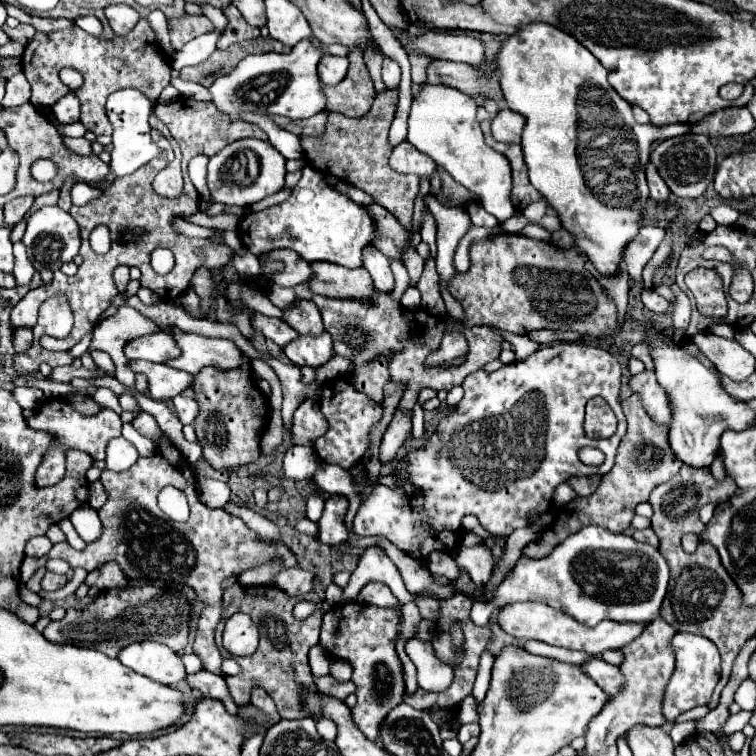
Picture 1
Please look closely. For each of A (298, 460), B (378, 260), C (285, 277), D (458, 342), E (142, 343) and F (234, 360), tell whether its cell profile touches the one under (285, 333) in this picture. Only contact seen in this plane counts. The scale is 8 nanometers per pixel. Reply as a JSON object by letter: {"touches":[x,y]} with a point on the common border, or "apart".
{"A":"apart","B":"apart","C":"apart","D":"apart","E":"apart","F":"apart"}

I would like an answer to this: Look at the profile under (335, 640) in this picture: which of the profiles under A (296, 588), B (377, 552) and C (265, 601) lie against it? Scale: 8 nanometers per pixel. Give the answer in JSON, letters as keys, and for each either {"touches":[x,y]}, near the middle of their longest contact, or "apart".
{"A":"apart","B":{"touches":[348,602]},"C":{"touches":[320,629]}}

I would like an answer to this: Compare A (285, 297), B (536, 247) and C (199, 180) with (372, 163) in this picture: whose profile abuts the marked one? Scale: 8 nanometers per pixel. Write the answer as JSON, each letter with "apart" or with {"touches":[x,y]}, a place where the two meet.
{"A":"apart","B":"apart","C":"apart"}

